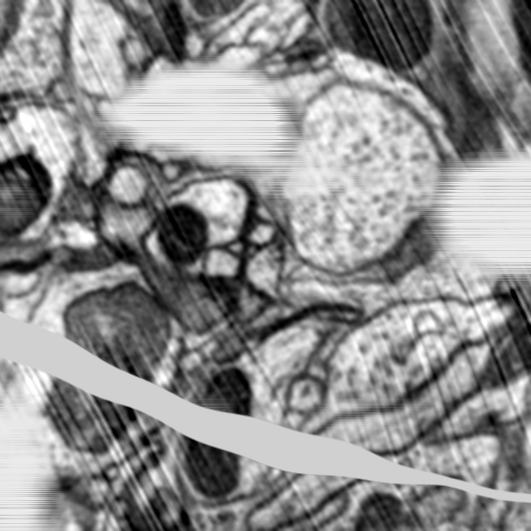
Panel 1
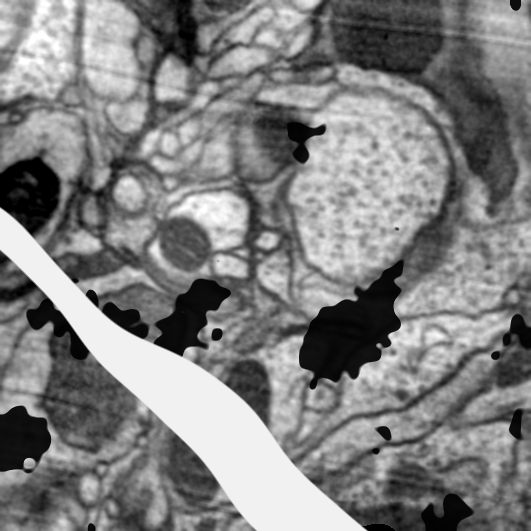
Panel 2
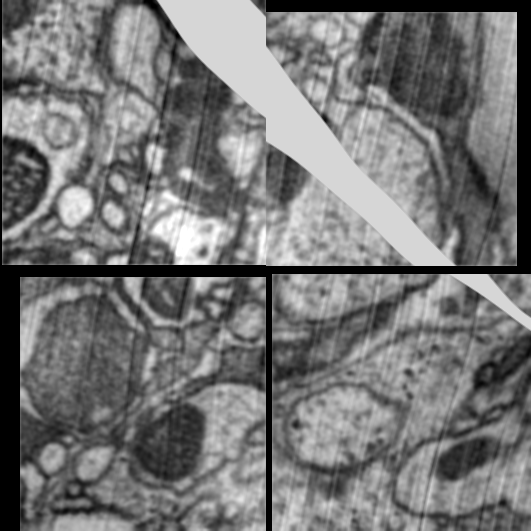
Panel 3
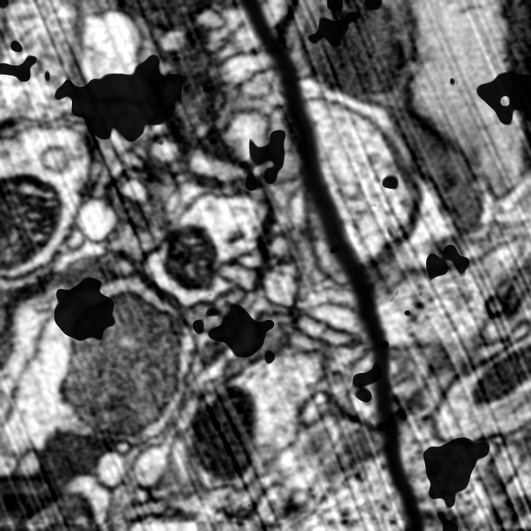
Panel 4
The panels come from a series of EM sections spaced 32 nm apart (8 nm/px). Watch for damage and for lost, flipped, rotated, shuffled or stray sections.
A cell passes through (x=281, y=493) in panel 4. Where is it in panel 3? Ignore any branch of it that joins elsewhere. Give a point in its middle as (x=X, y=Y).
(x=205, y=514)

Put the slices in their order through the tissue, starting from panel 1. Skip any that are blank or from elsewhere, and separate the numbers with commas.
1, 2, 4, 3

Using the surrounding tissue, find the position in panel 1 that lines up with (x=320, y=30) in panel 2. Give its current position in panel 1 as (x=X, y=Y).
(x=316, y=17)

